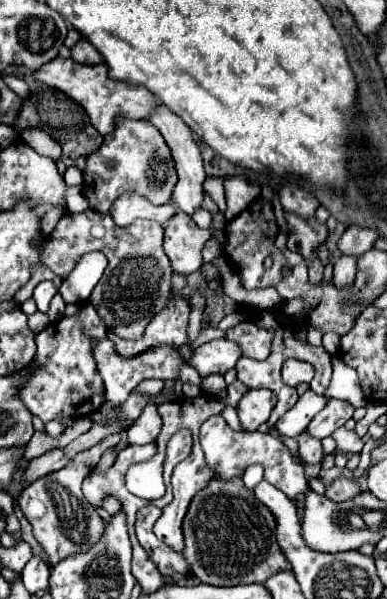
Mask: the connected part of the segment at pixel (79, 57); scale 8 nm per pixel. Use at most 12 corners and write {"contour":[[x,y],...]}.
{"contour":[[81,38],[71,48],[71,58],[79,64],[101,64],[103,58]]}

